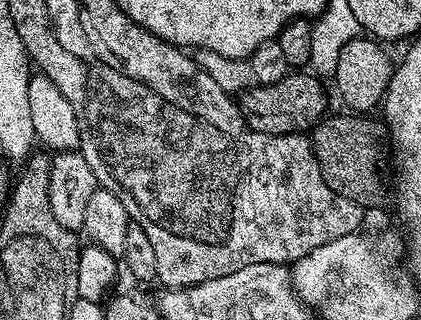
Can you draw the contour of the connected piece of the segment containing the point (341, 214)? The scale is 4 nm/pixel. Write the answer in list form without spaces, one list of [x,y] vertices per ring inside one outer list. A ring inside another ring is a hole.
[[[58,43],[58,53],[42,53],[42,55],[44,55],[42,64],[37,70],[41,74],[47,75],[56,85],[56,89],[60,89],[60,93],[64,93],[64,97],[68,97],[68,105],[72,105],[72,109],[76,113],[76,121],[80,129],[78,146],[84,161],[91,167],[92,173],[97,179],[97,186],[101,190],[110,191],[116,197],[120,197],[124,209],[130,214],[137,230],[139,227],[146,234],[147,240],[145,239],[145,242],[148,247],[148,242],[150,242],[150,247],[154,250],[152,267],[159,280],[173,275],[176,279],[188,280],[190,284],[203,283],[208,278],[208,273],[215,272],[217,269],[235,271],[240,269],[243,263],[290,265],[293,264],[294,260],[312,253],[312,249],[320,249],[320,245],[328,245],[328,241],[336,241],[336,237],[355,234],[361,228],[358,226],[362,223],[363,208],[359,207],[357,203],[353,203],[348,197],[340,197],[335,191],[328,189],[328,181],[324,181],[324,177],[320,173],[320,165],[314,156],[311,140],[305,134],[269,135],[263,131],[254,131],[246,123],[245,117],[242,116],[239,104],[228,93],[224,93],[220,89],[220,85],[216,85],[216,81],[212,81],[212,77],[206,78],[208,83],[204,85],[204,87],[208,87],[210,97],[199,95],[195,98],[192,109],[186,109],[186,107],[178,105],[176,101],[172,101],[170,97],[166,97],[162,93],[162,89],[160,89],[162,85],[158,85],[158,81],[156,81],[156,85],[148,85],[146,79],[142,77],[142,71],[146,71],[146,69],[142,69],[142,65],[136,75],[134,75],[134,71],[124,73],[108,63],[108,53],[84,53],[82,55],[82,53],[62,49],[60,43]],[[122,113],[138,113],[138,117],[184,117],[184,121],[178,121],[178,127],[166,127],[162,131],[152,130],[150,127],[122,127]]]

